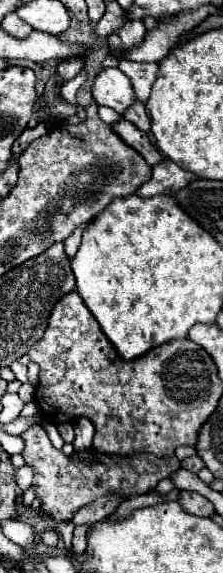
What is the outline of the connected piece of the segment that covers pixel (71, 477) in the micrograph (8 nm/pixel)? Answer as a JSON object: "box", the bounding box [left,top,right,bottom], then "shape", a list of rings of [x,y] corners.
{"box":[20,426,180,521],"shape":[[[32,426],[20,436],[26,443],[22,457],[26,459],[26,463],[34,465],[36,471],[32,485],[38,487],[36,497],[42,501],[42,511],[50,513],[58,521],[70,521],[80,507],[90,505],[100,497],[118,495],[120,499],[130,499],[134,495],[144,495],[152,491],[160,479],[180,469],[180,461],[176,457],[172,459],[160,459],[154,455],[120,457],[120,455],[104,455],[98,453],[96,449],[66,457],[62,451],[54,449],[48,433],[42,426]]]}

